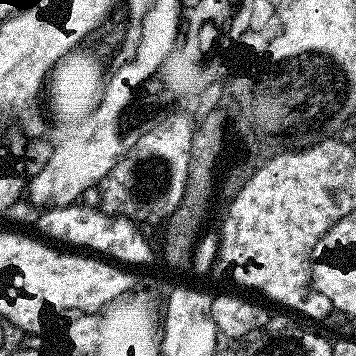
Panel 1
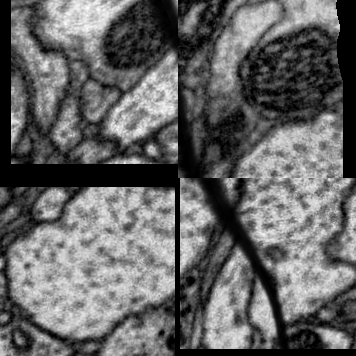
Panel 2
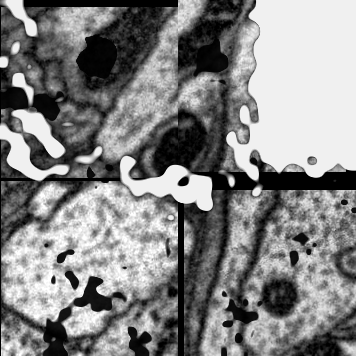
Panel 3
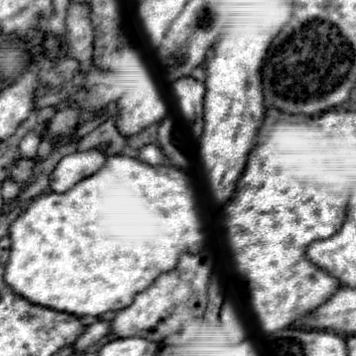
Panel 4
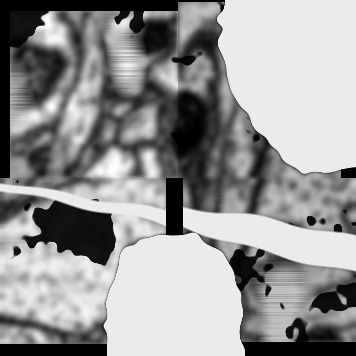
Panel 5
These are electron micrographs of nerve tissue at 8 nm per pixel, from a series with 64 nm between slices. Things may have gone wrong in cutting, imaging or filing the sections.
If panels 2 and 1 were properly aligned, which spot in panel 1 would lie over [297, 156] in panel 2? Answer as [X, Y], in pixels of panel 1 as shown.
[292, 189]

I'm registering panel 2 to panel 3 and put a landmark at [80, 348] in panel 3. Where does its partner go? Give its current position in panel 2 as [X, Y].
[95, 347]

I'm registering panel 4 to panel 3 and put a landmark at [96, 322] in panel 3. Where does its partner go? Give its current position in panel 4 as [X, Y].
[113, 298]

